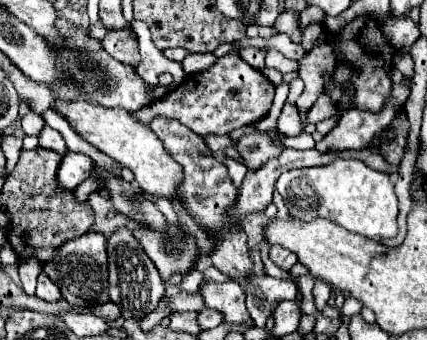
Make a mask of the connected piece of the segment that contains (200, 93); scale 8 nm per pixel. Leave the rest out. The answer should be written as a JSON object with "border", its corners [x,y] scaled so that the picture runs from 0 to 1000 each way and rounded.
{"border":[[[653,97],[632,112],[585,112],[571,109],[562,121],[548,126],[548,144],[506,174],[506,185],[473,209],[473,215],[454,215],[445,226],[436,226],[412,262],[403,262],[389,285],[361,297],[351,315],[337,315],[319,332],[309,332],[319,344],[319,356],[328,356],[333,368],[351,368],[361,344],[389,344],[389,350],[412,350],[426,368],[436,368],[440,379],[450,379],[454,391],[464,391],[468,403],[482,397],[534,397],[539,385],[567,374],[567,368],[585,368],[585,362],[604,362],[614,344],[628,338],[632,315],[637,315],[637,291],[642,291],[642,250],[595,197],[585,197],[567,168],[562,168],[562,138],[644,138],[674,174],[700,179],[717,156],[705,129],[693,129],[663,97]]]}

